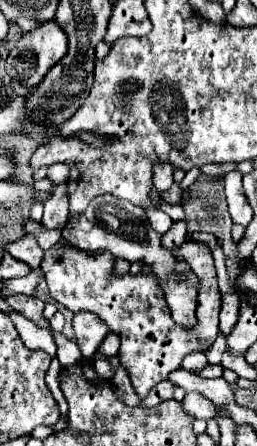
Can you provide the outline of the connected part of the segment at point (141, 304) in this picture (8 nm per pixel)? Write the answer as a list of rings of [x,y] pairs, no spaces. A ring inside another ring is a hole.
[[[59,241],[51,249],[45,251],[45,257],[39,265],[39,269],[43,271],[43,277],[47,279],[49,293],[57,303],[61,303],[63,307],[67,307],[73,313],[89,311],[89,313],[97,315],[97,319],[103,321],[111,329],[111,333],[119,335],[119,339],[121,339],[121,347],[119,347],[119,353],[117,353],[119,363],[129,373],[131,385],[133,385],[135,393],[141,399],[145,399],[157,383],[165,381],[171,371],[181,369],[181,361],[185,359],[185,355],[189,355],[193,351],[207,351],[215,343],[215,337],[217,337],[219,311],[221,311],[221,293],[219,293],[219,287],[217,287],[217,271],[215,271],[213,255],[211,255],[209,247],[201,241],[183,241],[179,247],[173,247],[173,255],[183,259],[199,279],[199,295],[197,295],[197,309],[195,309],[197,323],[193,327],[183,327],[183,325],[179,325],[171,319],[171,311],[169,311],[167,301],[165,301],[165,291],[161,289],[159,279],[153,273],[117,275],[115,273],[115,257],[109,251],[89,253],[89,251],[81,251],[81,249],[73,247],[67,241]]]

